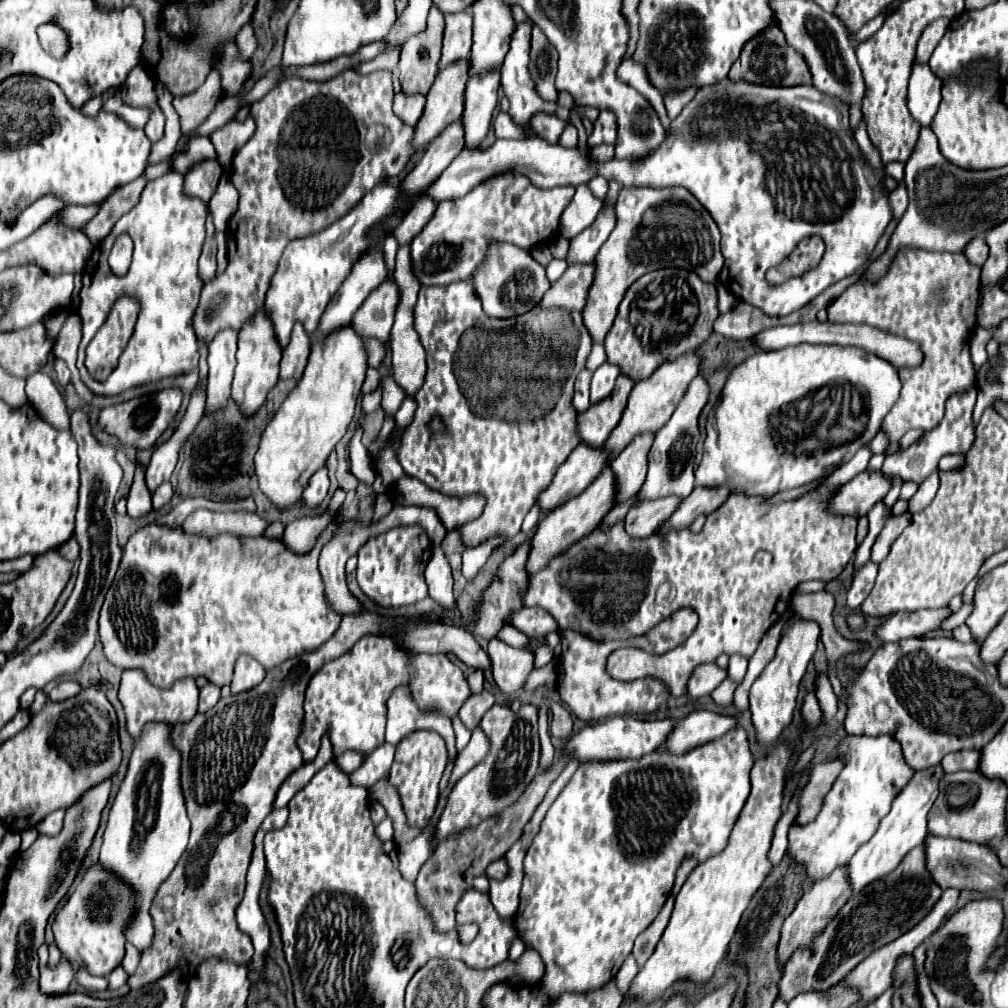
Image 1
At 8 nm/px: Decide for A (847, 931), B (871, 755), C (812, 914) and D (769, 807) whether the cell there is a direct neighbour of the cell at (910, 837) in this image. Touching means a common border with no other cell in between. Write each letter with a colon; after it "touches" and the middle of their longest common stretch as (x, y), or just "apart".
A: touches (892, 869)
B: touches (881, 818)
C: touches (849, 880)
D: apart

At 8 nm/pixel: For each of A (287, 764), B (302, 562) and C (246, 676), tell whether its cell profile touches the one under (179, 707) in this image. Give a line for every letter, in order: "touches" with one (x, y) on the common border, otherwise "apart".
A: touches (185, 722)
B: touches (157, 685)
C: apart

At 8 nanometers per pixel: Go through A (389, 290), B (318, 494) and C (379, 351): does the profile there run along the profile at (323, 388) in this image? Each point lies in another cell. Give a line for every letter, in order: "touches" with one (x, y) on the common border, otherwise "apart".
A: touches (356, 331)
B: touches (309, 479)
C: touches (365, 351)

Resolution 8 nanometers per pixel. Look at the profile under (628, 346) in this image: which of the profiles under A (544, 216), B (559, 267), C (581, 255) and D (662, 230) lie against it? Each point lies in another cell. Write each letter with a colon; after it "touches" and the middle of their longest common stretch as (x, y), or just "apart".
A: apart
B: apart
C: apart
D: touches (621, 302)

